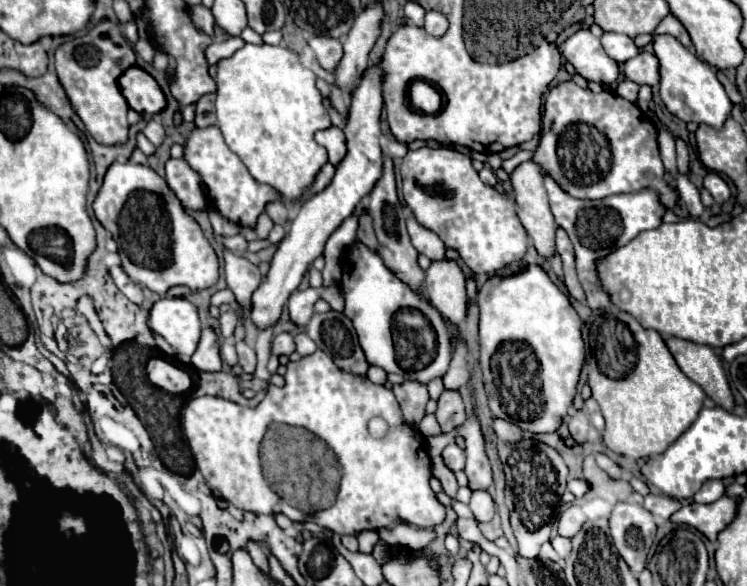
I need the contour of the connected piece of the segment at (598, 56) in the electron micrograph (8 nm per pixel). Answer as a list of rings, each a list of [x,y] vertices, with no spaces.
[[[578,30],[562,44],[564,58],[576,68],[576,72],[586,80],[596,80],[600,84],[616,82],[620,68],[604,52],[600,38],[590,30]]]

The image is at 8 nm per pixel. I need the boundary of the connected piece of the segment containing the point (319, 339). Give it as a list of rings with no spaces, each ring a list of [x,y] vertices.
[[[330,310],[314,314],[306,326],[306,332],[340,370],[366,378],[370,364],[360,348],[352,322],[342,312]]]

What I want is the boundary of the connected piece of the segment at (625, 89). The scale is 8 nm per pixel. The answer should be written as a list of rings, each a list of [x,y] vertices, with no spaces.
[[[622,80],[620,84],[618,84],[618,88],[616,88],[616,94],[620,94],[622,98],[626,98],[626,100],[630,100],[630,102],[636,102],[636,98],[638,98],[638,90],[640,90],[640,86],[636,84],[636,82],[632,82],[632,80]]]

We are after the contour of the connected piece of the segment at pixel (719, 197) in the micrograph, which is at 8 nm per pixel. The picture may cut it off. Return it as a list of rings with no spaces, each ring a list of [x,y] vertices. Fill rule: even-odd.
[[[710,172],[706,178],[704,178],[704,186],[710,190],[710,194],[714,196],[716,202],[724,204],[728,198],[730,198],[730,186],[724,182],[724,178],[716,172]]]

